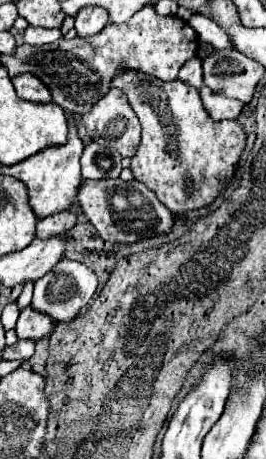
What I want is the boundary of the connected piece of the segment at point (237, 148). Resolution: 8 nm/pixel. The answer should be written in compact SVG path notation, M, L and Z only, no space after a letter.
M122 73L114 79L114 87L128 95L128 101L142 125L142 143L138 153L132 157L130 167L136 181L154 191L160 203L164 203L172 213L186 213L210 205L234 179L236 165L246 147L244 127L236 121L214 121L202 107L200 93L180 79L166 83L156 77L146 77L144 73Z

